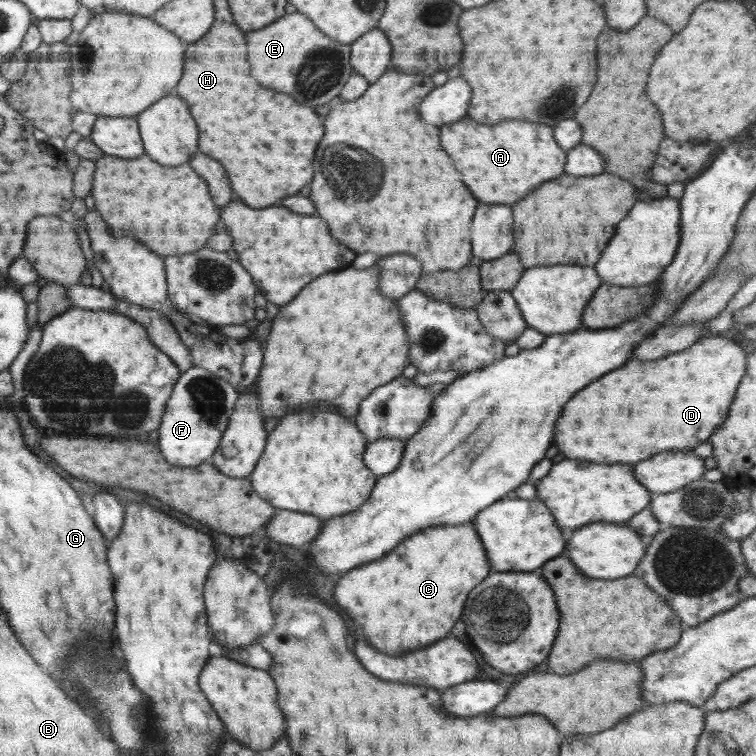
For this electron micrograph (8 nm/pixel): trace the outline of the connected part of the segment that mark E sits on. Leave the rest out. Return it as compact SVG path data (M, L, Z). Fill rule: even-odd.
M286 13L267 27L252 31L248 36L248 62L254 76L266 88L290 94L306 106L326 105L339 96L353 73L351 44L332 39L320 31L306 15Z

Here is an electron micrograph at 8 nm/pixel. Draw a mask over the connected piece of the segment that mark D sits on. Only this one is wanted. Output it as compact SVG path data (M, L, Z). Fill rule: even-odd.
M719 334L702 338L698 342L692 344L690 348L686 348L672 356L660 358L660 360L630 360L626 366L604 374L600 380L594 380L592 384L584 386L580 392L576 392L576 396L572 396L572 400L568 404L564 404L562 414L556 420L556 432L554 432L554 446L560 450L560 454L564 454L566 458L582 458L582 460L592 460L598 464L616 464L616 462L640 462L646 460L656 453L666 450L693 450L701 442L707 441L716 428L722 425L730 410L730 404L734 400L738 385L744 378L746 373L746 352L740 346L740 340L732 338L731 335Z

